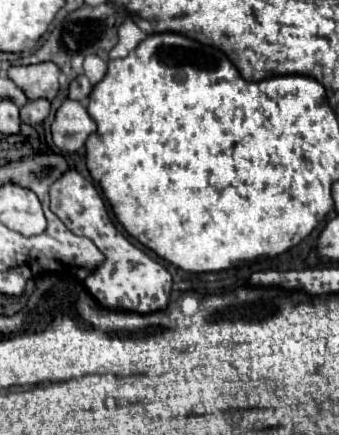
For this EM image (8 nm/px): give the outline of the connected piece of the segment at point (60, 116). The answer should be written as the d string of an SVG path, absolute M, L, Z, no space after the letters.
M64 100L54 116L52 140L62 152L76 152L94 130L96 122L90 118L86 108L80 102Z

